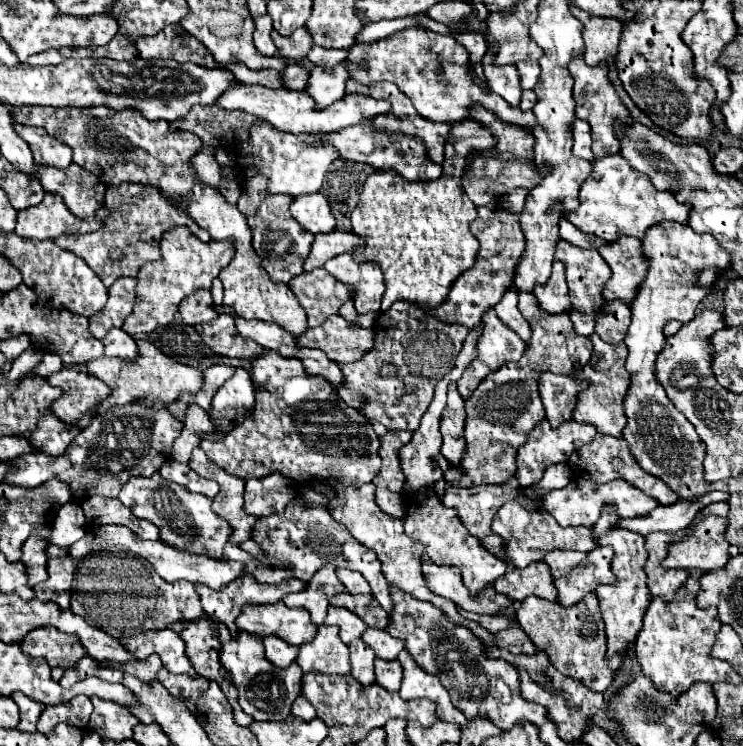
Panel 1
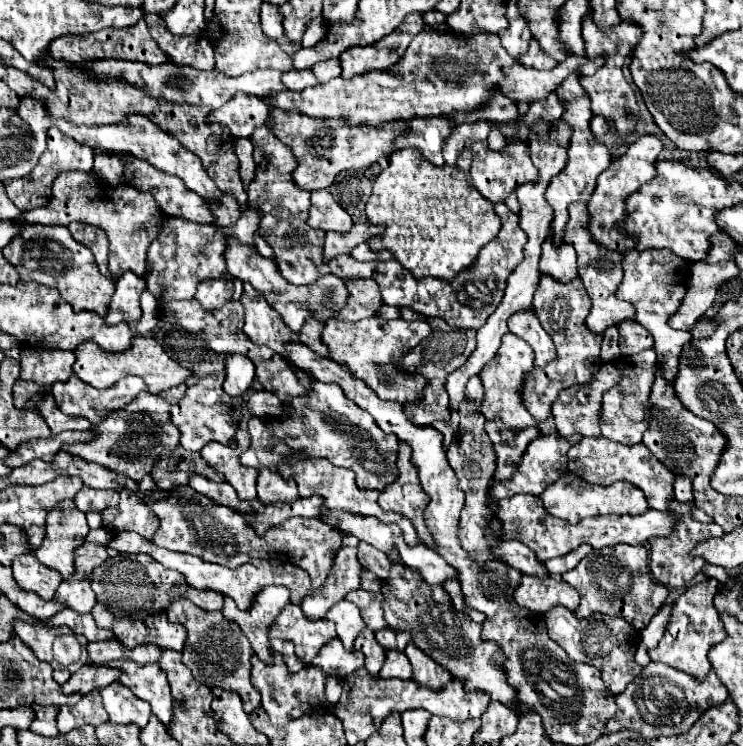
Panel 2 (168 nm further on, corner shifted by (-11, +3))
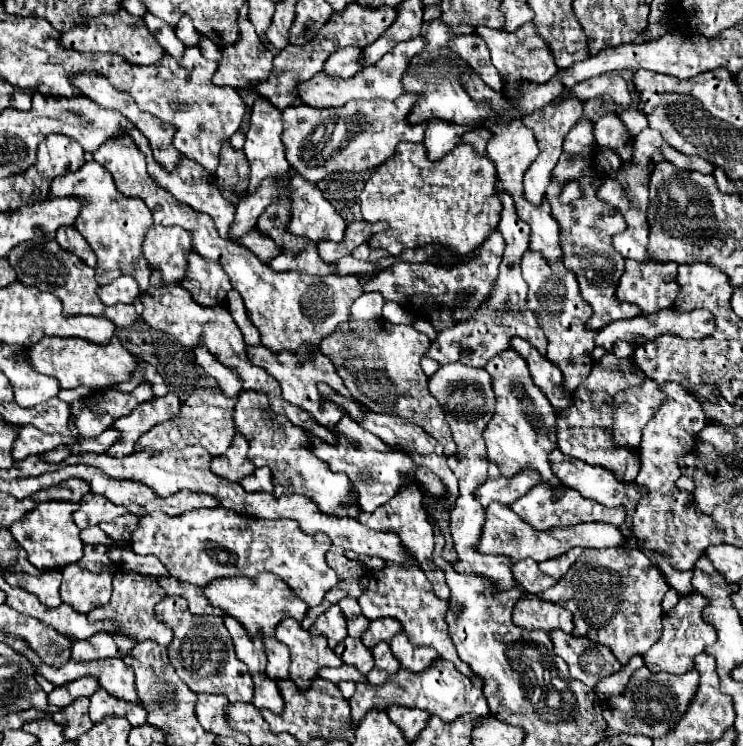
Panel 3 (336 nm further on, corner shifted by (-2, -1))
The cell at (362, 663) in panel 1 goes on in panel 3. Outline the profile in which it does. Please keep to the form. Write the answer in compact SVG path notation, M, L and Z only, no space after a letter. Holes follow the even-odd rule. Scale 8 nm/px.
M344 638L336 648L334 648L336 656L344 662L344 664L350 664L354 668L358 668L362 674L368 674L374 666L374 658L372 658L372 652L370 648L362 646L360 638Z

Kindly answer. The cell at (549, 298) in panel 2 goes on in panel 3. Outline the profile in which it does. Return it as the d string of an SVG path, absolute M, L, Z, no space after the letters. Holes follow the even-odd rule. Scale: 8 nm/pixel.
M526 250L520 266L522 278L528 284L528 306L536 314L542 330L548 336L548 360L562 370L566 390L574 392L578 384L582 384L588 378L594 366L592 350L596 334L586 330L586 322L592 314L590 304L582 298L574 274L562 262L546 262L542 254Z

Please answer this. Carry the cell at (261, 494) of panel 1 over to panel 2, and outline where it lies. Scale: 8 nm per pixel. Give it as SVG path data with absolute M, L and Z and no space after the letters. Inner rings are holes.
M263 468L257 478L257 496L263 504L293 502L295 498L299 498L297 482L293 478L283 478L275 470Z

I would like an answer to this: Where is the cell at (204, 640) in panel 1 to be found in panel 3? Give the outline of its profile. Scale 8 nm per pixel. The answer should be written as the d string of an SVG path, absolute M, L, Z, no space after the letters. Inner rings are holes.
M166 596L160 604L156 604L156 618L174 632L174 638L168 646L168 658L192 692L224 694L230 702L250 702L254 696L252 678L246 670L246 664L236 658L230 634L220 616L190 614L188 602L184 598Z

